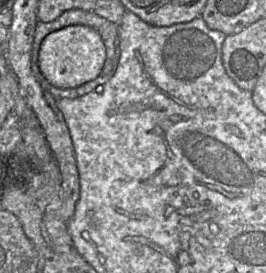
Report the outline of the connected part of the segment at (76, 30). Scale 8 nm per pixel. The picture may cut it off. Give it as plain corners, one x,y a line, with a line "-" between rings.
71,25
48,34
40,47
38,66
45,79
54,87
69,89
94,80
103,68
106,50
99,33
88,26

